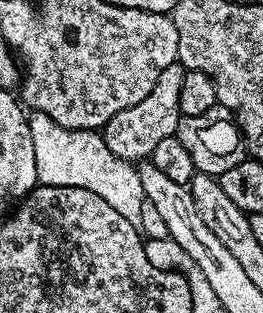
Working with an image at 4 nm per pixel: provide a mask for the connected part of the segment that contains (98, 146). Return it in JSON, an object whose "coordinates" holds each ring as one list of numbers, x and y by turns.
{"coordinates":[[32,113,28,119,30,139,34,139,34,163,36,180,41,185,58,187,82,187,102,195,118,215,130,219,135,226,140,224,144,192,140,170,133,162,116,157,106,147,103,136,95,129,67,129,56,122,49,113]]}

